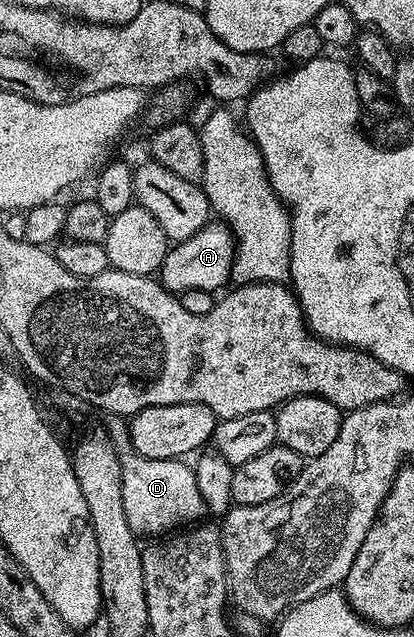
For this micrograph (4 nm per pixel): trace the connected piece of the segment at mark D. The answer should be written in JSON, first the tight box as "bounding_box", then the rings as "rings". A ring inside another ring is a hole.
{"bounding_box":[105,415,207,538],"rings":[[[107,415],[105,420],[105,432],[120,460],[124,514],[134,534],[140,538],[156,538],[197,523],[201,519],[198,517],[207,513],[207,508],[200,496],[200,487],[196,485],[193,465],[185,466],[185,461],[181,459],[152,460],[150,457],[141,457],[132,448],[127,419],[123,415]]]}

